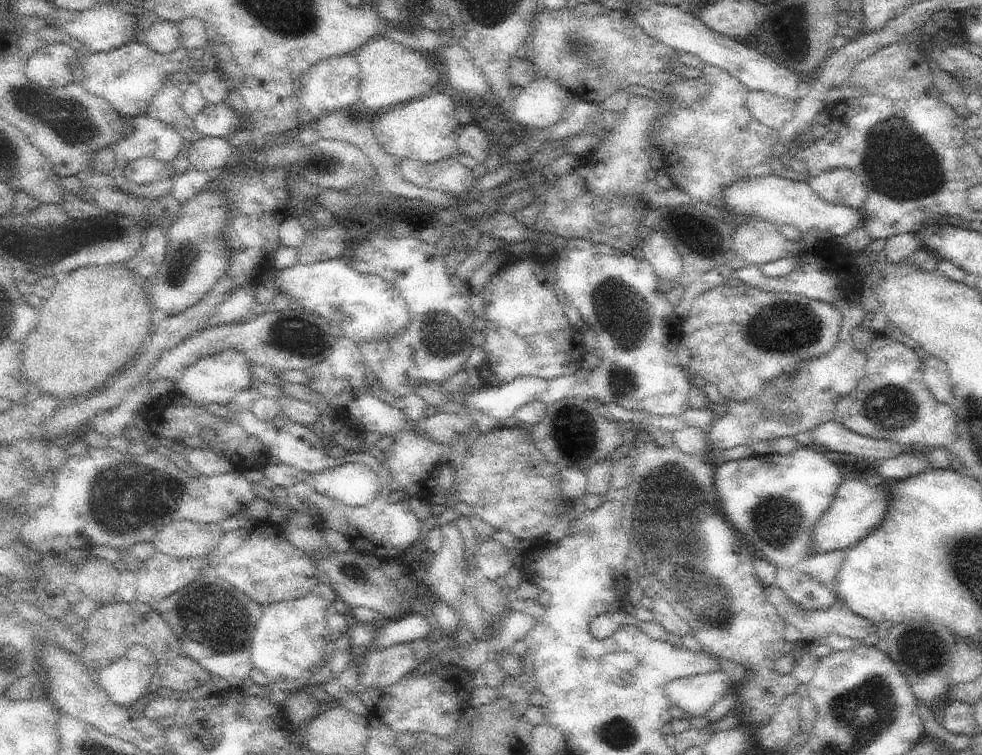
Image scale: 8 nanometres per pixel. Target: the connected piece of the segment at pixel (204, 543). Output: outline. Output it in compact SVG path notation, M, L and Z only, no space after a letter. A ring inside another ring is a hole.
M173 520L154 534L158 551L179 559L202 559L212 556L225 533L218 523L195 523Z

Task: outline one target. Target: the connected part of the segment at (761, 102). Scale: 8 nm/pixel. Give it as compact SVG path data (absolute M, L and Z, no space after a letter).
M756 88L749 91L747 96L747 109L750 114L758 122L778 132L794 118L796 107L795 100Z

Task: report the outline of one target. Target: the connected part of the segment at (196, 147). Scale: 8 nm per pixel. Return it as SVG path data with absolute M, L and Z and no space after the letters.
M202 137L188 145L185 154L190 166L213 174L230 164L232 147L227 139Z

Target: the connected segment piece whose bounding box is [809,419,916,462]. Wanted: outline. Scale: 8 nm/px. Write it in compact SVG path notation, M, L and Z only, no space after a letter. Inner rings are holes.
M834 419L829 420L824 424L815 426L809 433L811 434L815 446L821 446L821 447L823 446L823 448L826 448L827 450L842 452L842 454L852 454L852 456L860 456L860 458L863 460L864 458L870 458L870 456L872 456L872 458L876 458L876 461L881 462L884 459L889 459L898 456L900 453L908 452L910 449L916 449L906 447L904 445L886 439L873 439L870 437L865 437L864 435L848 430L848 428L846 428L843 424L838 424L838 422L836 422Z

